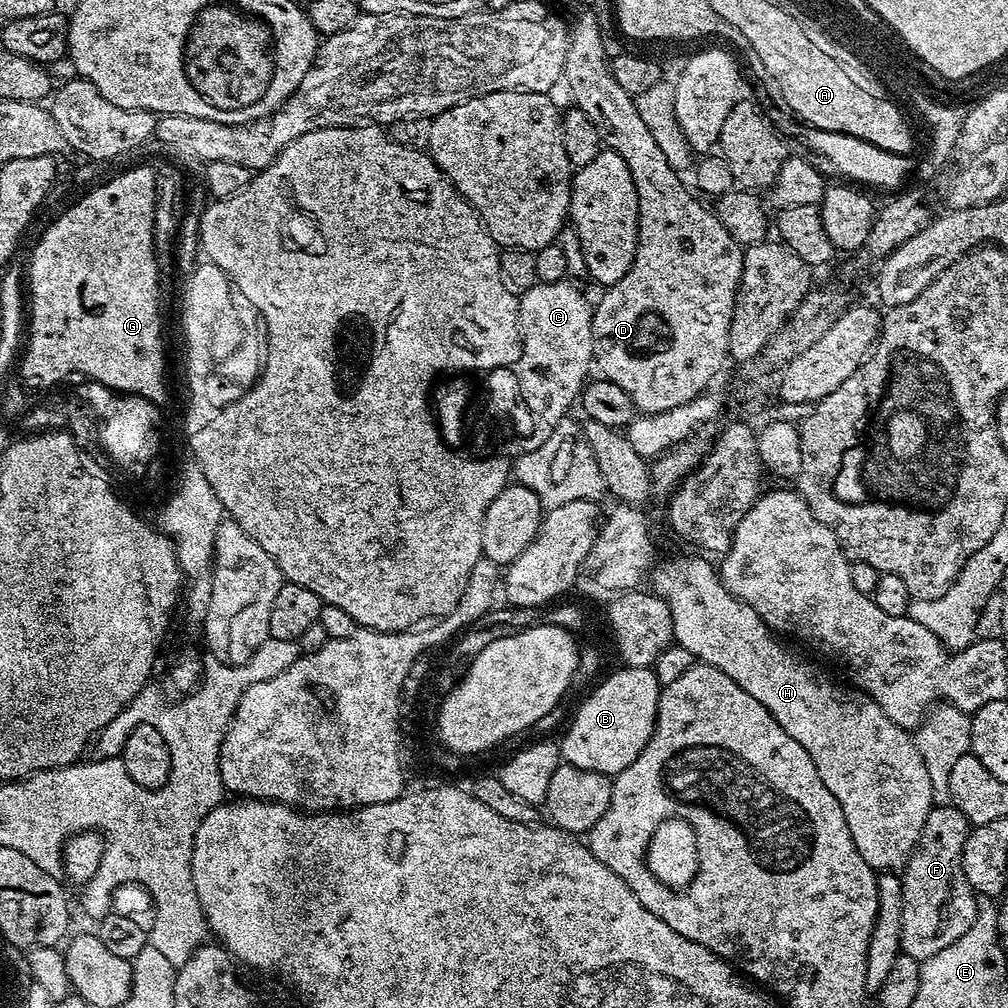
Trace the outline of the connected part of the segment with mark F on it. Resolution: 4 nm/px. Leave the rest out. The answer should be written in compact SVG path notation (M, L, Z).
M953 804L934 806L930 814L926 814L926 822L922 826L922 834L912 847L908 861L904 863L900 881L902 882L902 942L901 953L918 961L926 961L940 950L950 946L961 938L967 930L970 920L977 910L977 895L972 891L970 882L966 882L966 874L962 874L962 846L966 846L970 825L966 814Z

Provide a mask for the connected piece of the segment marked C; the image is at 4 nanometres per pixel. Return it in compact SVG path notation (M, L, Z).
M567 278L559 280L558 282L550 282L549 284L537 283L530 290L526 290L526 294L522 294L518 297L518 303L516 306L516 321L520 327L520 359L515 365L516 368L516 380L520 383L520 392L518 388L518 396L524 399L524 404L528 407L528 412L537 420L540 424L545 426L551 426L559 422L559 420L565 419L569 415L568 412L579 401L580 392L584 388L586 381L589 379L590 373L594 368L594 361L592 358L592 309L593 305L588 304L588 300L584 297L584 292L579 283L573 282Z

